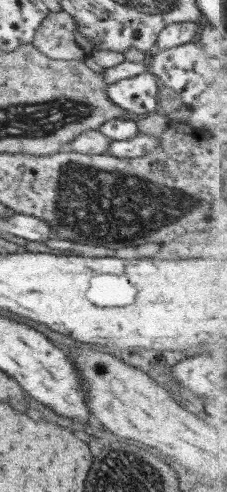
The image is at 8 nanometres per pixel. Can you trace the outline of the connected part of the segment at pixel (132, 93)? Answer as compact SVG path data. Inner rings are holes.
M145 71L133 77L108 84L107 97L130 115L149 115L159 110L157 103L158 77Z

